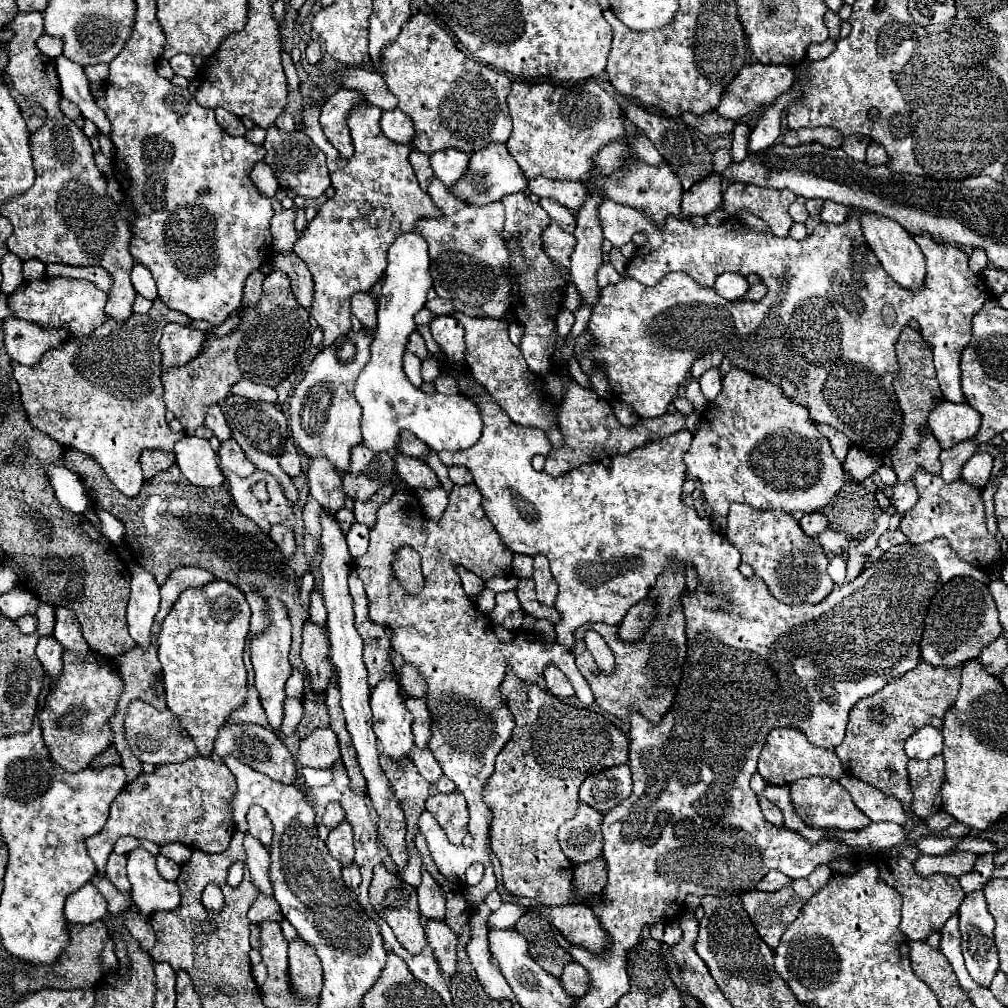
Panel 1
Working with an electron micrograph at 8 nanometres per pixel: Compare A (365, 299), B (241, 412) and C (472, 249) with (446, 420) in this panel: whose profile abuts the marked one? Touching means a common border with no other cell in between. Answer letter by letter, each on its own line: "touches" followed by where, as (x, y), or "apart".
A: touches (376, 316)
B: apart
C: touches (428, 255)

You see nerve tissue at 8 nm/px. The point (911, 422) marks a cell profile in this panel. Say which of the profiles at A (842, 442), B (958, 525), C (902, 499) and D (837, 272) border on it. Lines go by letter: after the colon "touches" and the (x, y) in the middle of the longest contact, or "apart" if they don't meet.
A: apart
B: touches (925, 470)
C: touches (905, 481)
D: touches (896, 394)

